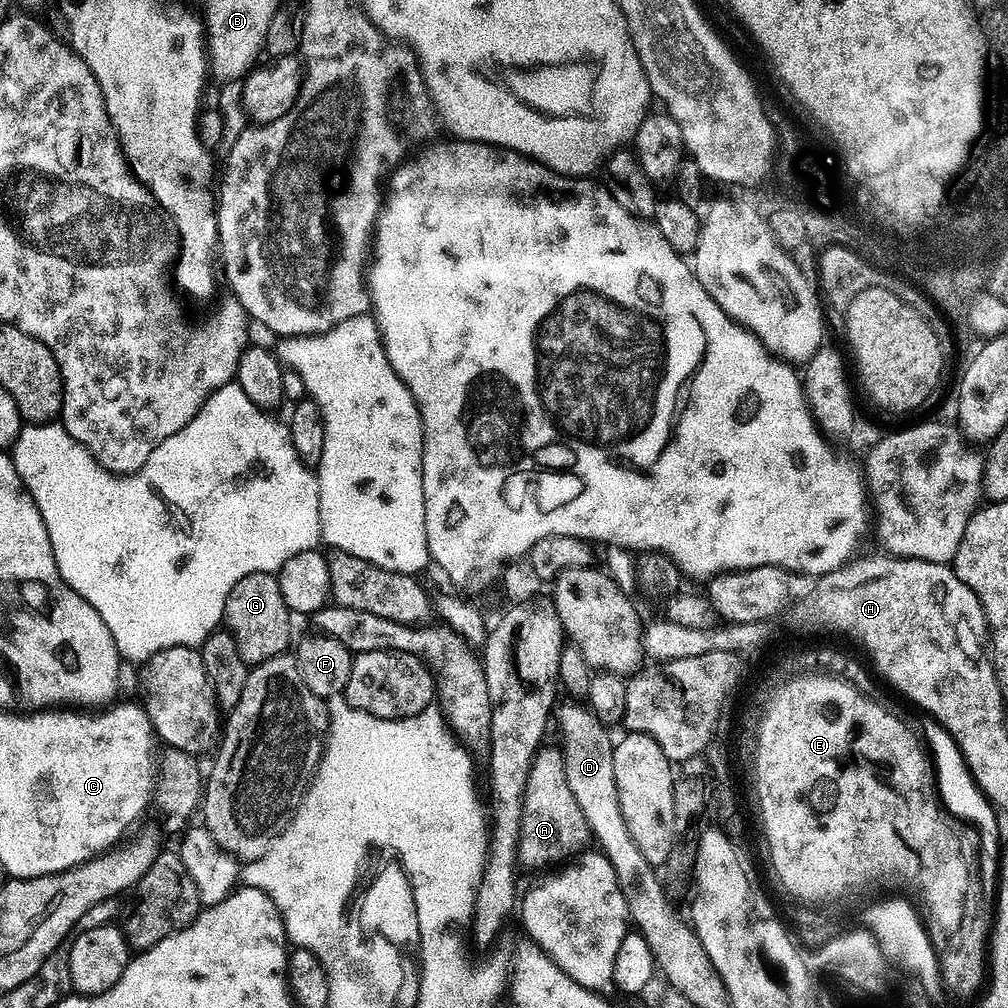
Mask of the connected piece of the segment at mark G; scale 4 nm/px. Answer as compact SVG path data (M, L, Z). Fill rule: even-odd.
M270 572L246 574L242 582L234 582L230 594L222 600L222 620L234 642L238 642L238 654L242 654L250 666L266 662L266 658L285 655L293 643L294 616L282 598L279 579Z

